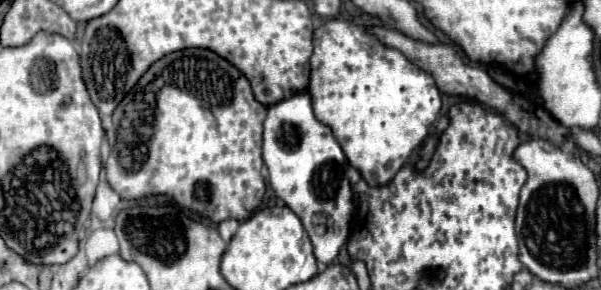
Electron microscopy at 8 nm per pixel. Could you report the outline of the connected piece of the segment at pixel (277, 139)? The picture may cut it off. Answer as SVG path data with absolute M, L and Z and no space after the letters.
M295 94L295 96L291 96L291 98L287 98L287 100L283 100L283 102L275 104L275 106L271 106L271 108L267 110L267 118L265 118L265 124L263 124L263 126L265 126L265 134L263 134L263 162L265 162L267 170L269 170L271 188L273 188L273 192L277 194L277 198L281 198L281 200L299 216L299 220L303 222L303 226L305 226L305 230L307 230L307 234L309 234L309 238L311 238L311 246L313 246L315 258L317 258L319 262L323 262L323 264L331 264L333 258L339 254L341 246L343 246L343 244L347 242L347 238L349 238L349 220L351 220L351 214L353 214L353 192L351 192L351 186L349 186L349 178L345 176L347 158L345 158L341 146L337 144L337 140L333 138L331 128L327 128L325 124L321 124L321 122L315 118L313 108L311 108L311 98L309 98L309 94Z

